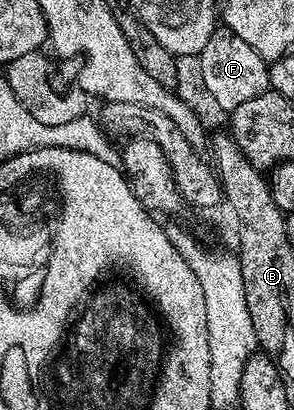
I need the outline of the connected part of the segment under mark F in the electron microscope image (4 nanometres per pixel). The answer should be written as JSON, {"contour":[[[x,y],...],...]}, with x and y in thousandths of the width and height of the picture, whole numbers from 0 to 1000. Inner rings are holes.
{"contour":[[[735,68],[721,88],[707,88],[707,107],[694,107],[667,151],[718,244],[759,273],[803,266],[830,254],[830,244],[857,244],[857,234],[884,234],[918,205],[918,161],[881,137],[871,117],[830,107],[830,98],[803,88],[803,78],[765,68]]]}

